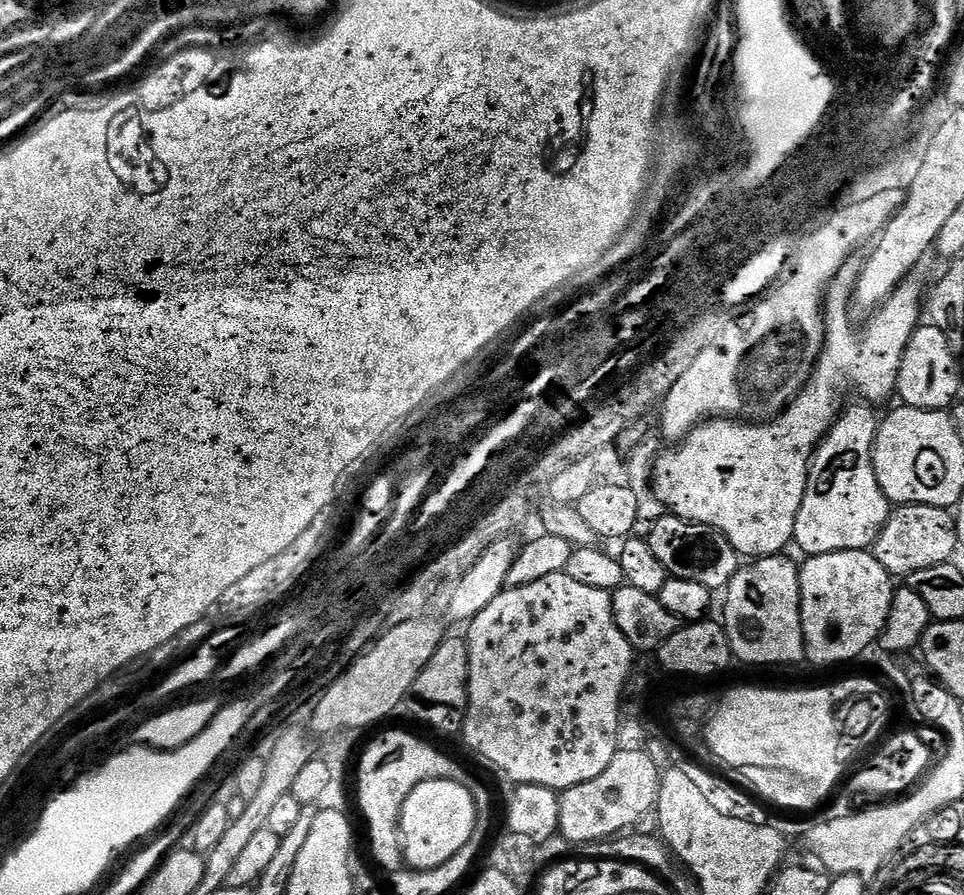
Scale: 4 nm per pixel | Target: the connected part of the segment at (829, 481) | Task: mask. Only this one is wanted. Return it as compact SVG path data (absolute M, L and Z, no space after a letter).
M867 403L853 404L856 404L853 408L848 406L841 411L840 419L820 441L810 461L806 494L796 515L792 535L795 547L800 547L805 557L871 549L880 527L890 515L888 495L880 488L872 465L878 416L868 409L871 407Z

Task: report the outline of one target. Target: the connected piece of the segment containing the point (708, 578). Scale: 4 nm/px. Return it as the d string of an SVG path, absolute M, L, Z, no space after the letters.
M671 514L660 516L650 524L646 539L658 562L666 566L669 577L686 582L698 582L713 590L727 589L734 574L742 567L742 557L718 530L695 524Z

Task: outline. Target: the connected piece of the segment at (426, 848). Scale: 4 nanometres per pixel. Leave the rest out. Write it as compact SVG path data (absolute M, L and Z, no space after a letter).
M427 780L422 786L414 786L410 798L400 811L400 845L404 848L403 863L407 867L423 874L432 868L442 866L442 862L450 862L466 842L477 835L478 821L476 819L476 807L474 798L466 786L462 786L453 780Z

